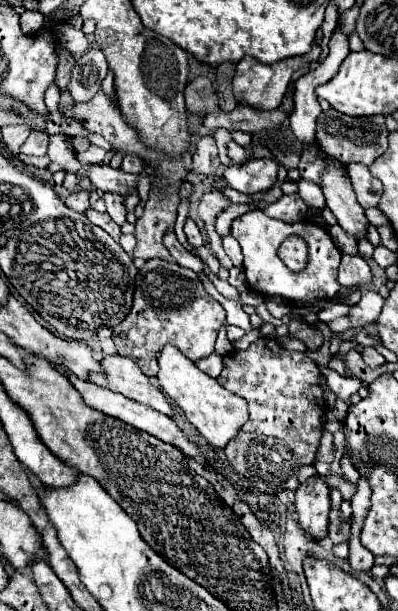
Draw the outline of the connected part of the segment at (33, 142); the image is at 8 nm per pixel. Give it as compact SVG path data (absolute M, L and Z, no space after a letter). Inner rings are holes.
M32 130L28 140L20 148L20 152L28 154L28 156L44 156L46 150L48 150L48 134L38 132L38 130Z

